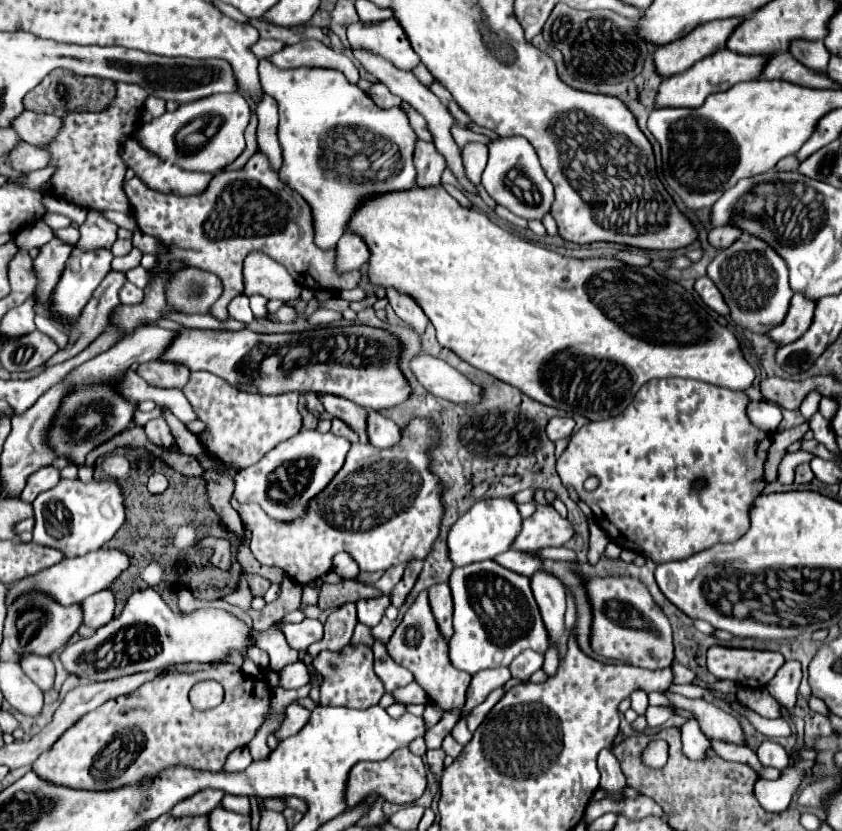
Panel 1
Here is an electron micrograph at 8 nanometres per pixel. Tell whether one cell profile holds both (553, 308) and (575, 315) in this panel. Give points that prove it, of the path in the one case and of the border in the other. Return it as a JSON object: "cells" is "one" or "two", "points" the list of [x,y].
{"cells":"one","points":[[564,309]]}

